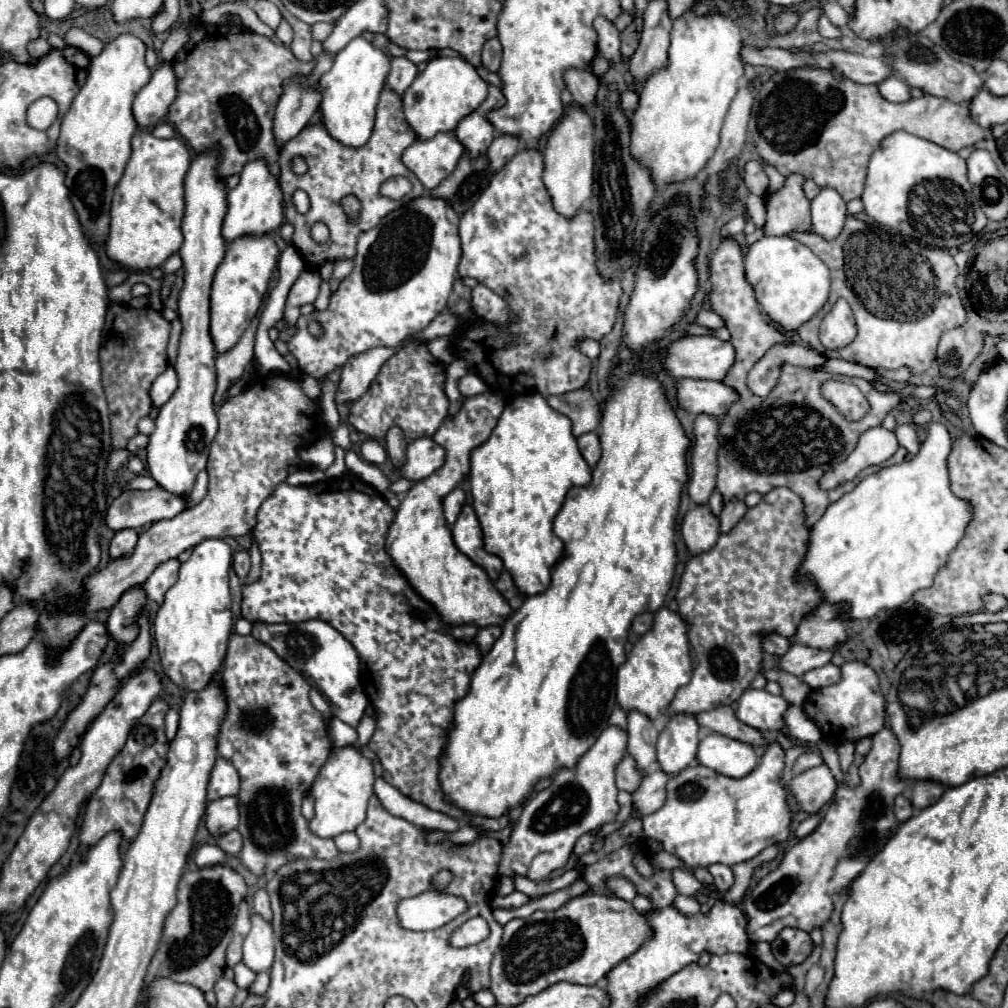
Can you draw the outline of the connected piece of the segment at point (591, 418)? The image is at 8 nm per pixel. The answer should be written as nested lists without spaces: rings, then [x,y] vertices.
[[[577,389],[573,393],[563,395],[549,395],[547,403],[555,411],[571,419],[575,437],[595,431],[599,427],[599,407],[589,389]]]

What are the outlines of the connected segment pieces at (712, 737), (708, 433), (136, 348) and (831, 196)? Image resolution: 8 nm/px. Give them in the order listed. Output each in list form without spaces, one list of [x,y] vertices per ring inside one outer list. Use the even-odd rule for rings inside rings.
[[[709,733],[701,739],[697,761],[725,777],[741,779],[757,767],[757,755],[751,745],[721,737],[719,733]]]
[[[697,415],[693,425],[693,449],[691,449],[691,475],[687,481],[689,499],[695,505],[705,505],[715,489],[715,475],[717,475],[717,417]]]
[[[111,303],[107,309],[107,323],[103,329],[103,347],[99,351],[103,367],[103,387],[111,413],[111,437],[113,447],[125,447],[127,441],[137,435],[139,419],[147,417],[151,399],[149,387],[157,375],[167,369],[167,341],[171,325],[161,313],[151,307],[131,309],[123,303]]]
[[[821,189],[821,193],[811,201],[811,231],[827,241],[841,233],[845,217],[845,201],[835,189]]]

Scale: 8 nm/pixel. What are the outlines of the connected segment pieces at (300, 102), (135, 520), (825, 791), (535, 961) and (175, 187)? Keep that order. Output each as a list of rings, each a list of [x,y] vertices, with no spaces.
[[[299,77],[283,85],[283,95],[279,99],[273,119],[273,135],[279,149],[301,133],[301,129],[309,123],[309,119],[317,111],[319,101],[321,95],[317,93],[317,89],[299,87]]]
[[[163,487],[151,491],[123,491],[107,511],[107,525],[113,531],[143,529],[161,519],[173,519],[187,507],[185,495],[175,495]]]
[[[823,763],[793,777],[793,781],[789,783],[789,793],[803,813],[815,813],[833,797],[835,787],[837,783],[829,767]]]
[[[601,893],[573,897],[555,911],[535,911],[527,919],[511,919],[503,927],[503,941],[507,943],[501,943],[495,955],[491,991],[497,1005],[513,1007],[559,981],[595,985],[651,937],[649,913],[637,911],[633,903]]]
[[[149,131],[135,133],[131,159],[113,193],[111,233],[105,243],[111,261],[119,263],[123,269],[149,271],[161,267],[167,257],[179,251],[185,215],[183,181],[189,163],[189,149],[181,139],[157,139]]]

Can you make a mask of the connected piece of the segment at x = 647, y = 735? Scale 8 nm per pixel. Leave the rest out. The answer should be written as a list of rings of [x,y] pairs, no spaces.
[[[629,713],[629,725],[627,725],[627,753],[635,759],[635,765],[641,773],[647,773],[651,763],[655,763],[655,747],[657,747],[657,729],[653,723],[637,713]]]

